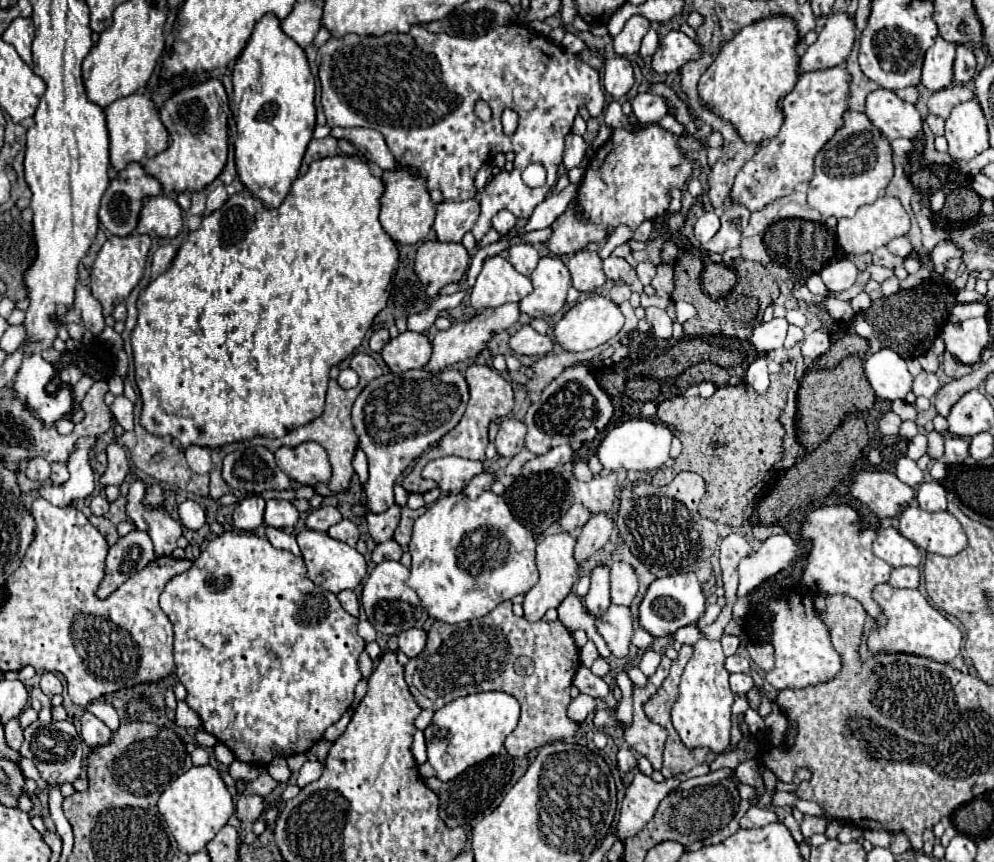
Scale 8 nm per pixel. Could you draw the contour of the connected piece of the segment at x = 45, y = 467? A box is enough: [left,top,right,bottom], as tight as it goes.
[25,457,51,483]

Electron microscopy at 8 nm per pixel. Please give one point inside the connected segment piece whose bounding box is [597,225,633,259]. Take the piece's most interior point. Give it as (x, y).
(622, 234)

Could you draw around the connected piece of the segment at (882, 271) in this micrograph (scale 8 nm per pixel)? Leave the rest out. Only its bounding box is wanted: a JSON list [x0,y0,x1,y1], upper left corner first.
[867,264,894,284]

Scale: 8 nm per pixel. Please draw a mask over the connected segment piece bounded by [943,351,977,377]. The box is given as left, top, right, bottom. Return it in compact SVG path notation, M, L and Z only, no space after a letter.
M945 351L945 359L943 359L943 371L947 377L963 377L967 373L971 373L977 365L965 365L959 359L955 359L949 351Z

